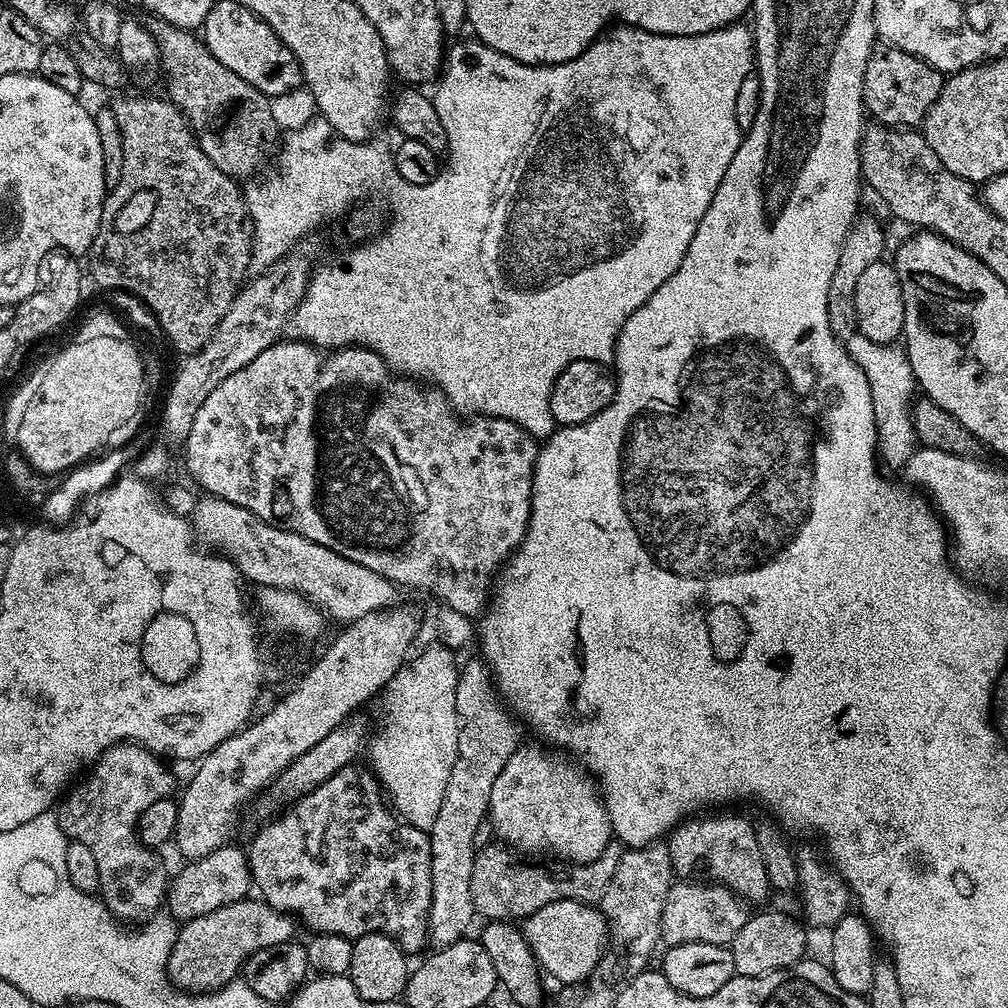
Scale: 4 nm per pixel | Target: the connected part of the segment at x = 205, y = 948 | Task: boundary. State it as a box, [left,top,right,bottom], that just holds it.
[168,898,298,994]

